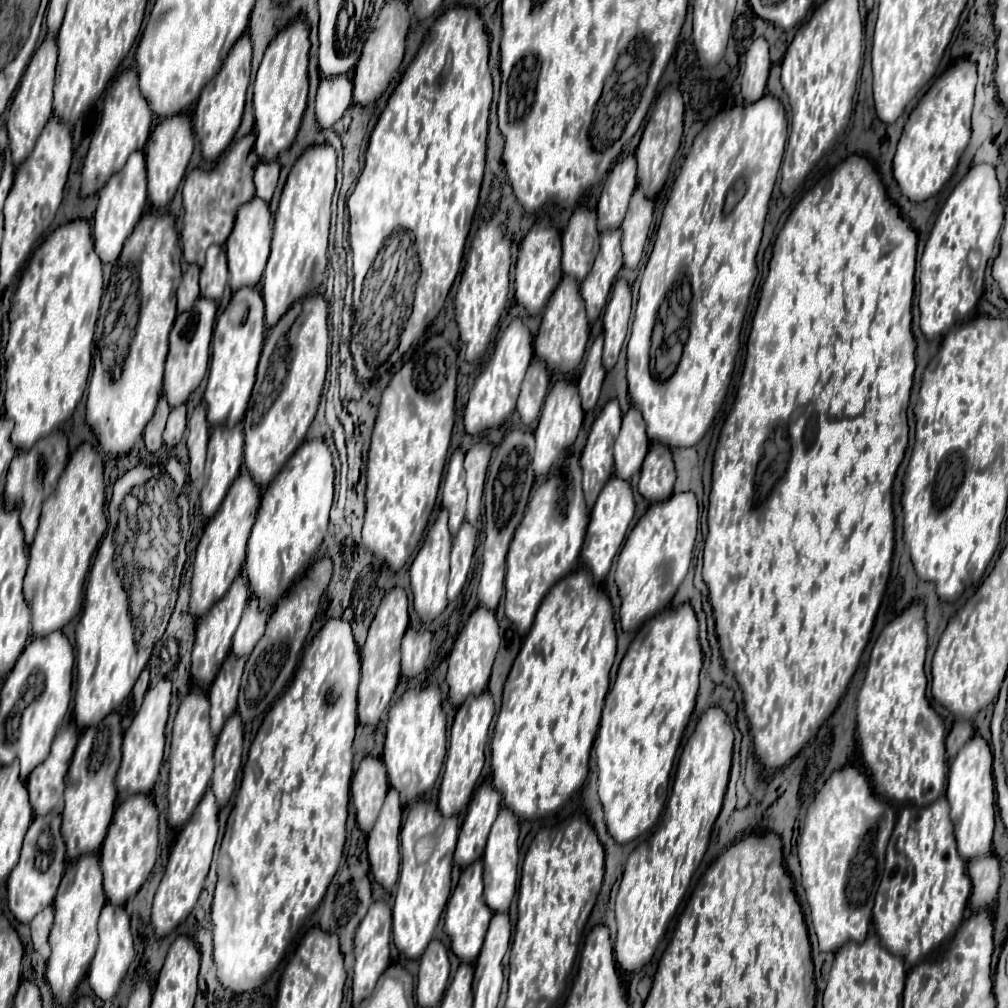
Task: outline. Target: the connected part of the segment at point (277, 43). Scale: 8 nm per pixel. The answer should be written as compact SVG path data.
M294 20L270 42L264 54L254 84L254 116L258 134L254 148L260 160L276 160L278 154L292 146L298 134L308 104L308 52L308 24L304 20Z

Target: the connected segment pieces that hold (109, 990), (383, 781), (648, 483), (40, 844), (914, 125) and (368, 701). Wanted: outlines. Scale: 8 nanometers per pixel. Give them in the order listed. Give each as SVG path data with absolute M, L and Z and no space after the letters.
M106 904L100 914L98 932L100 932L100 944L98 944L96 956L90 964L88 982L100 1000L112 1000L118 994L120 984L124 982L128 968L134 960L134 938L132 938L132 930L130 930L128 912L124 908L112 908L112 904Z
M366 756L352 778L352 804L356 808L356 822L362 832L370 832L380 808L384 804L384 796L388 794L388 778L382 760Z
M660 444L650 446L640 472L640 484L638 484L640 494L650 502L664 502L672 496L674 480L676 470L670 448Z
M50 812L46 816L36 816L26 832L20 862L8 878L8 906L16 916L16 920L28 924L40 910L44 910L54 902L64 868L66 868L66 846L60 836L60 814Z
M960 60L930 86L914 112L908 116L894 156L894 180L902 196L908 200L924 202L932 198L952 176L972 134L970 116L976 78L976 64L970 60Z
M394 588L384 596L376 612L376 618L368 630L368 640L360 650L360 658L362 658L362 678L360 678L360 690L358 690L360 724L376 726L394 696L394 690L400 680L400 642L408 628L408 622L410 618L408 618L406 592L402 588Z

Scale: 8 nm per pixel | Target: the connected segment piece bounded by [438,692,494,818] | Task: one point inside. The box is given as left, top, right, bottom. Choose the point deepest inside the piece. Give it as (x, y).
(465, 758)

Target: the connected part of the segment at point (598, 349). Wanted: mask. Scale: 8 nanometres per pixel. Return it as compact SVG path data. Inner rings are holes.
M598 336L588 352L584 370L580 374L578 380L578 392L582 398L582 408L584 410L592 410L600 398L600 390L602 390L602 382L606 376L606 370L602 366L602 342L604 338Z

